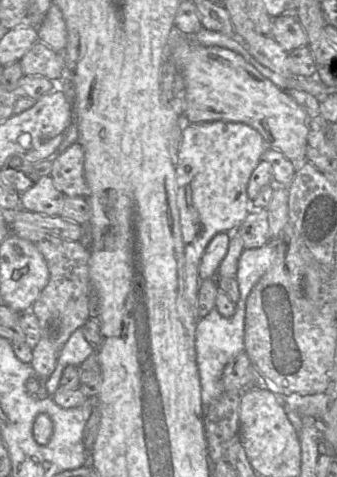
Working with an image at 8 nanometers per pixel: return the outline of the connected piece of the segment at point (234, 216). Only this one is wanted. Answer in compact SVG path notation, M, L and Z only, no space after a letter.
M223 120L191 123L182 131L176 169L176 192L185 246L185 298L194 314L197 314L198 291L201 281L199 265L205 249L218 233L235 232L248 215L251 210L251 201L247 195L248 181L267 148L268 144L262 135L245 123Z

